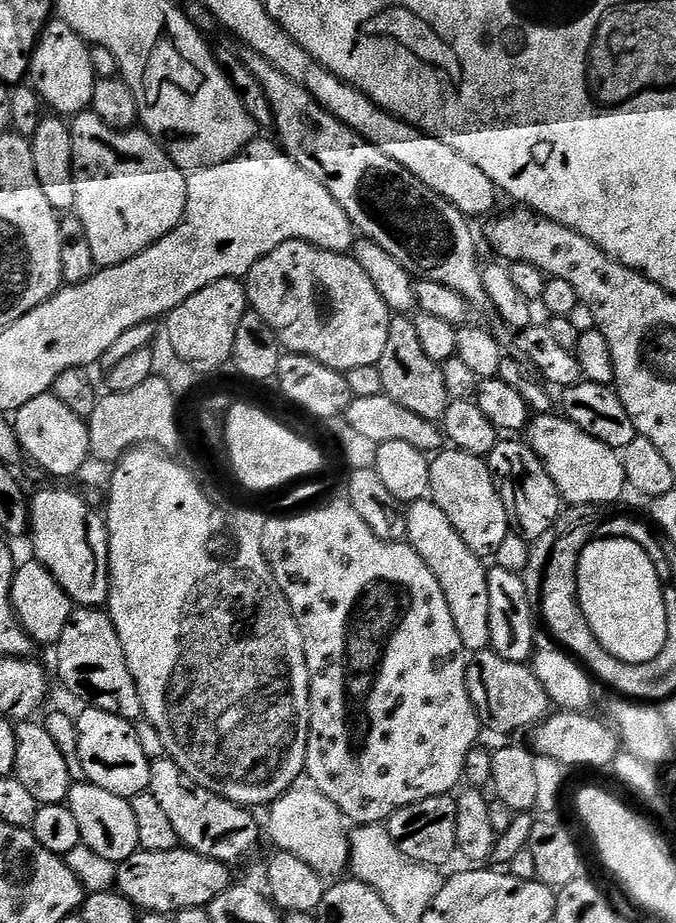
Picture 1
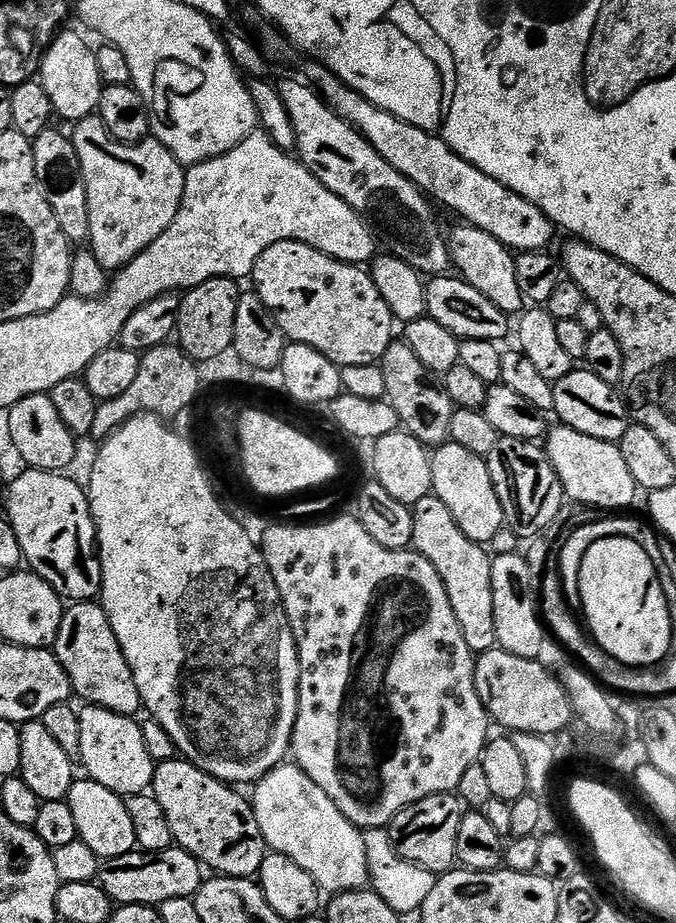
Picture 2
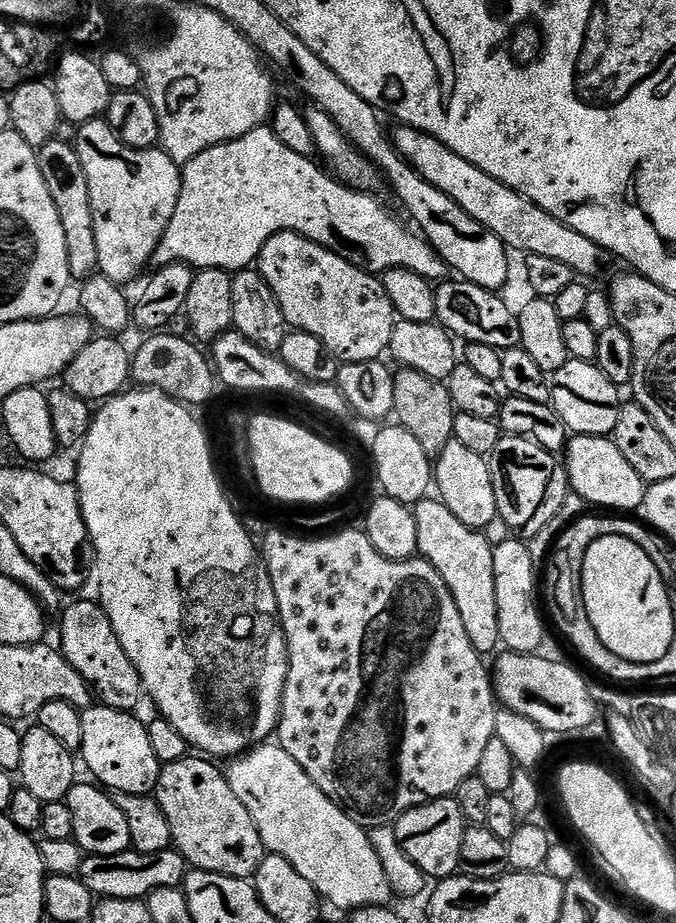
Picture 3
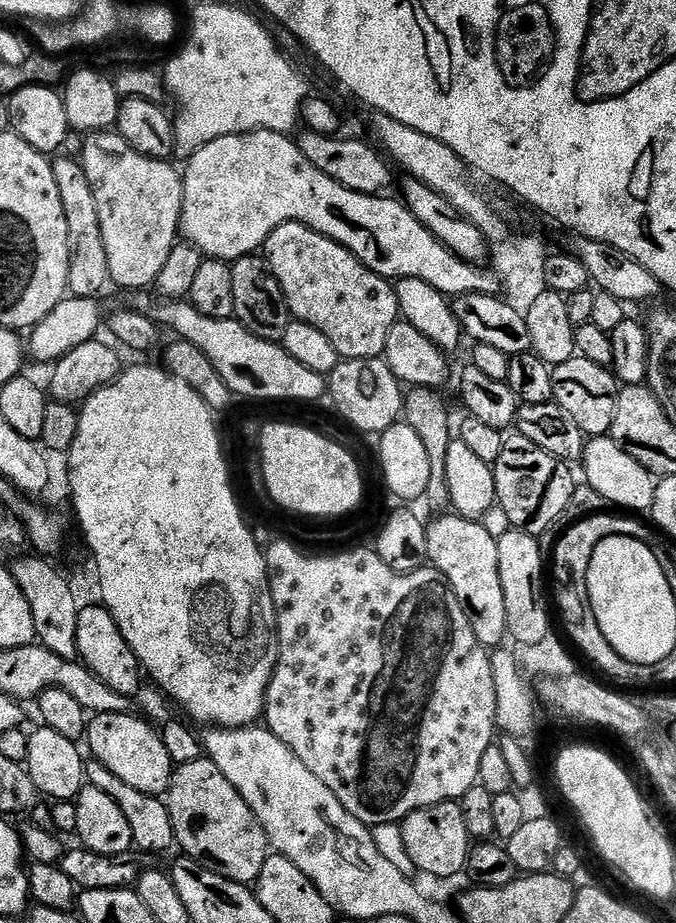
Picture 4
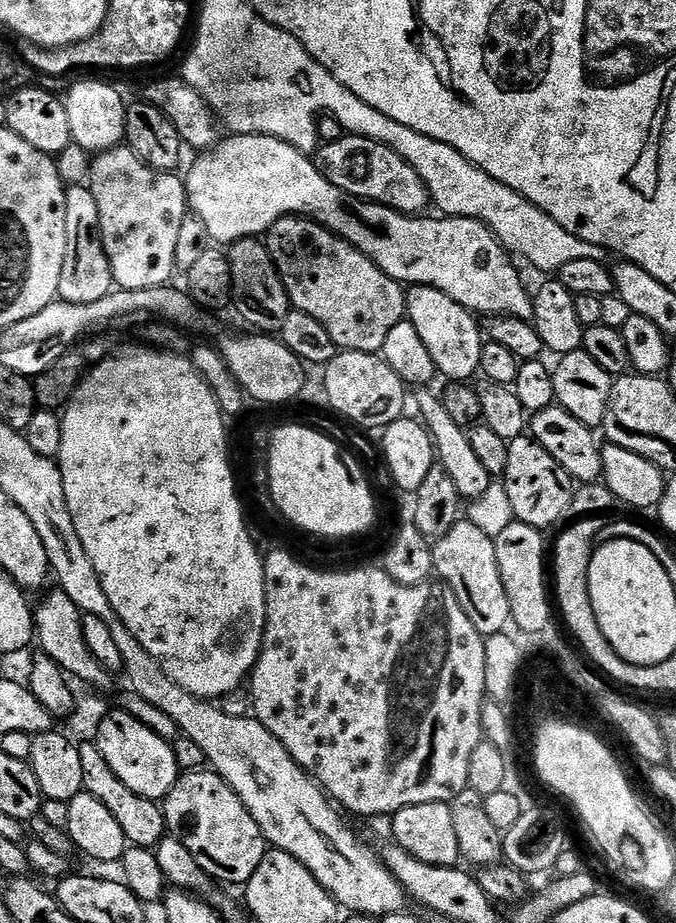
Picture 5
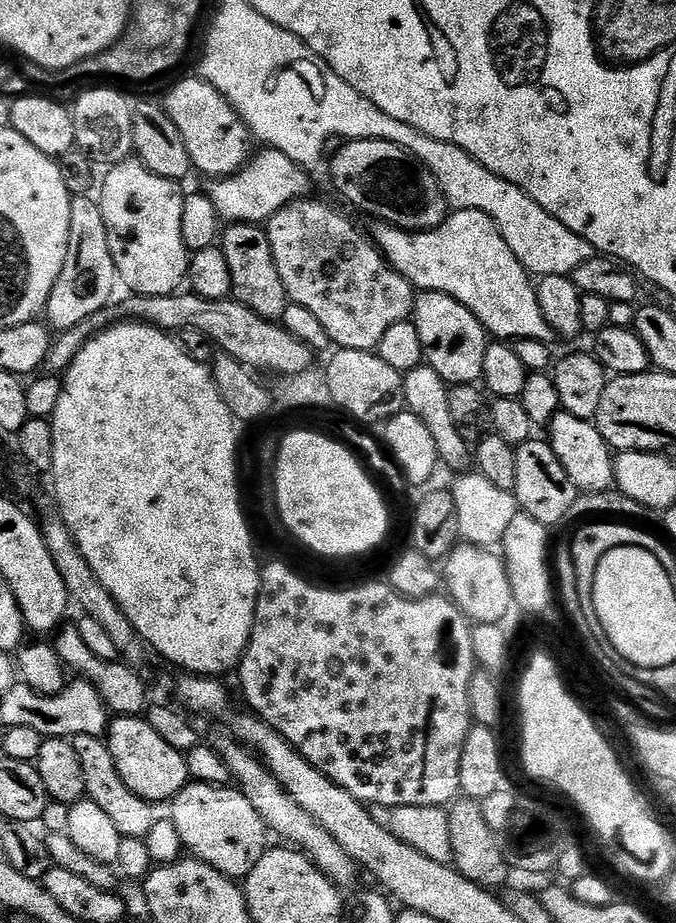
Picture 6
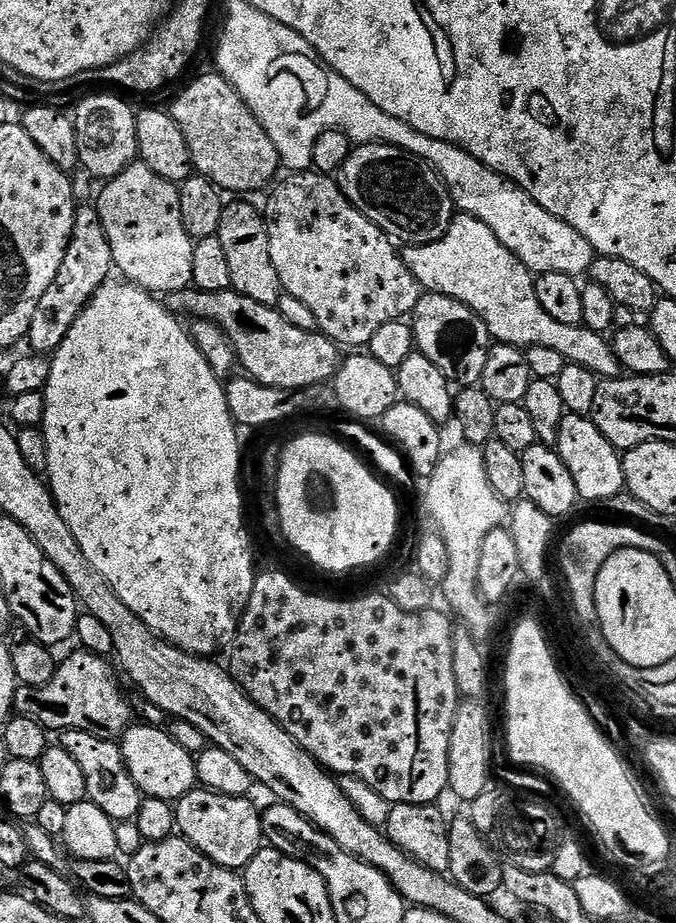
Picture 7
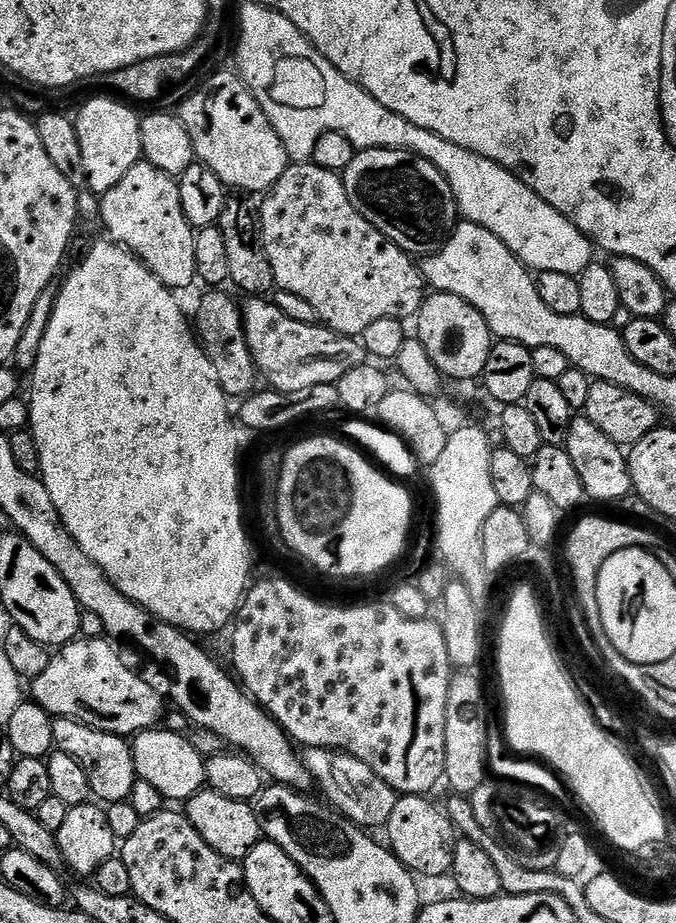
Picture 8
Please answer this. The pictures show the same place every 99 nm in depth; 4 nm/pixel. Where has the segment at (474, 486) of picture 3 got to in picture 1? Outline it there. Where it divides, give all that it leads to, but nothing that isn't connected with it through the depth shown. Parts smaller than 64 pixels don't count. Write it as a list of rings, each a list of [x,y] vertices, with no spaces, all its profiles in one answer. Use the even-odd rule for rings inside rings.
[[[451,446],[436,452],[430,460],[430,499],[446,518],[450,518],[450,526],[462,534],[462,542],[481,558],[495,557],[498,546],[502,546],[502,541],[510,534],[506,506],[483,456]]]

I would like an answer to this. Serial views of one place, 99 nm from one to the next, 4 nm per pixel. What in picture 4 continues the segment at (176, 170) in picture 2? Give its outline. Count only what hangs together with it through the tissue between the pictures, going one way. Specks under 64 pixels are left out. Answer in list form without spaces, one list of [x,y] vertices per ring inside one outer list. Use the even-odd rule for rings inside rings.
[[[115,131],[94,132],[83,140],[82,163],[86,178],[90,178],[90,190],[94,190],[94,203],[98,205],[111,283],[131,290],[151,289],[162,266],[166,266],[166,258],[170,258],[170,250],[178,243],[183,175],[168,160],[138,154]]]

